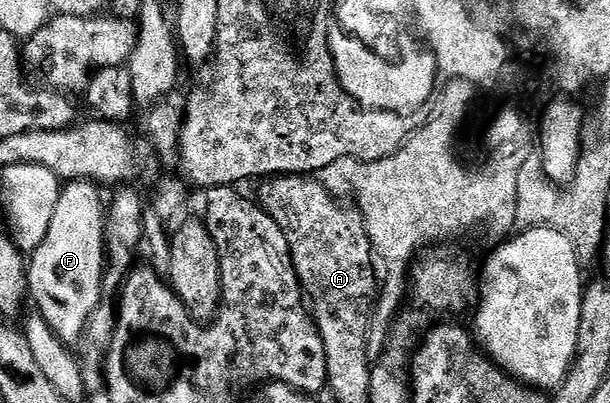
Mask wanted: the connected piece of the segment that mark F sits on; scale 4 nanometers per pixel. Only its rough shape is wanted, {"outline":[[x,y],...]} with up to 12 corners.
{"outline":[[61,187],[27,261],[38,314],[69,346],[105,299],[106,200]]}

